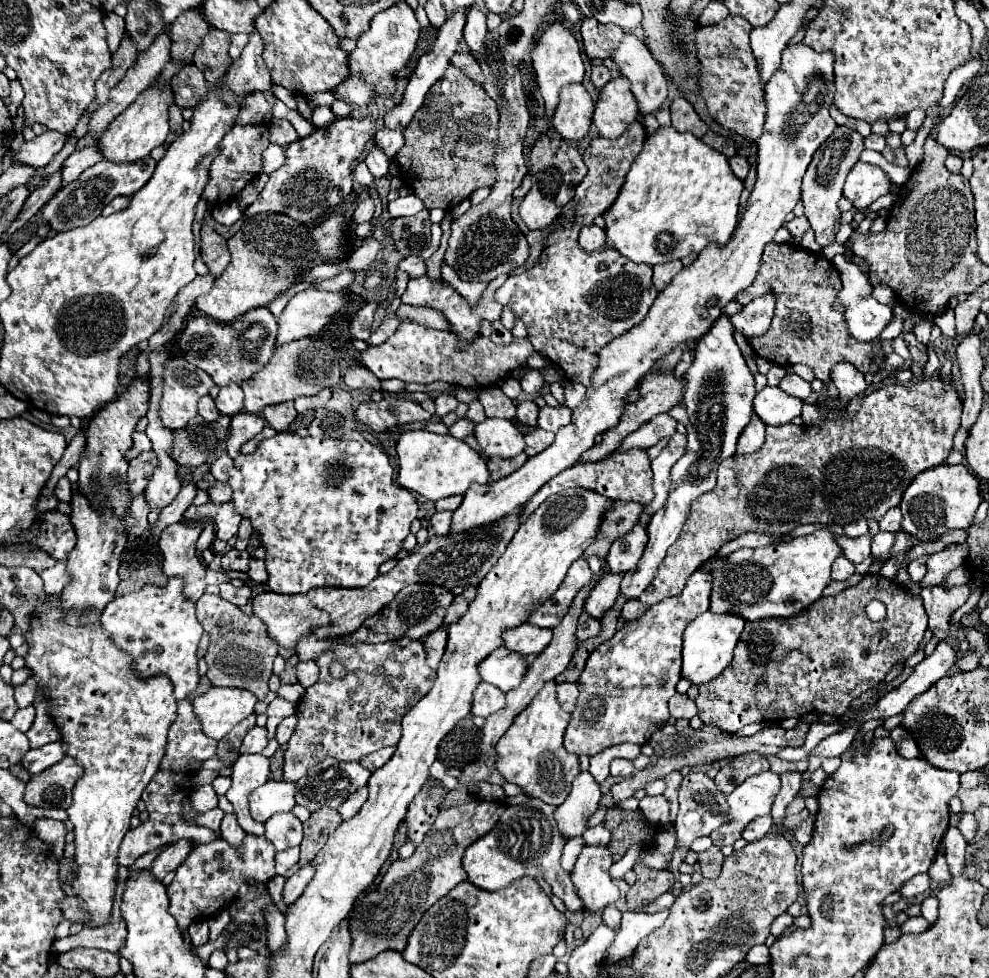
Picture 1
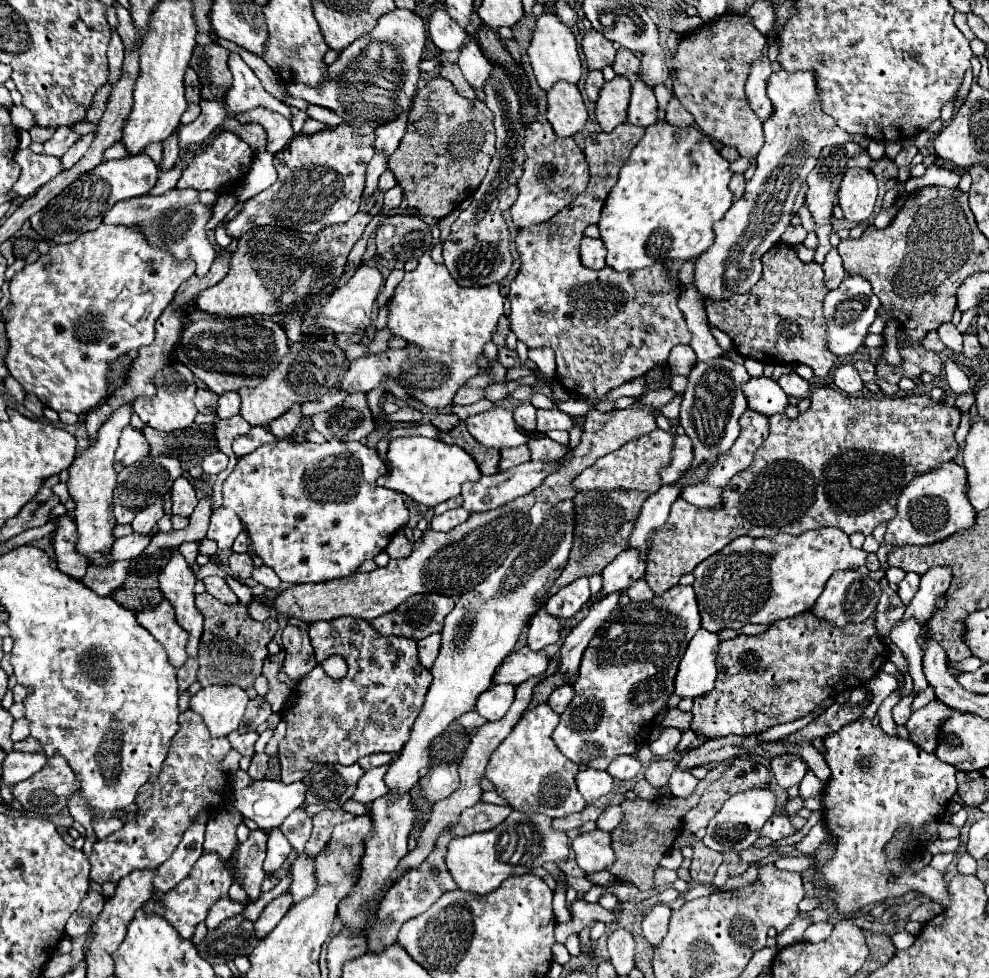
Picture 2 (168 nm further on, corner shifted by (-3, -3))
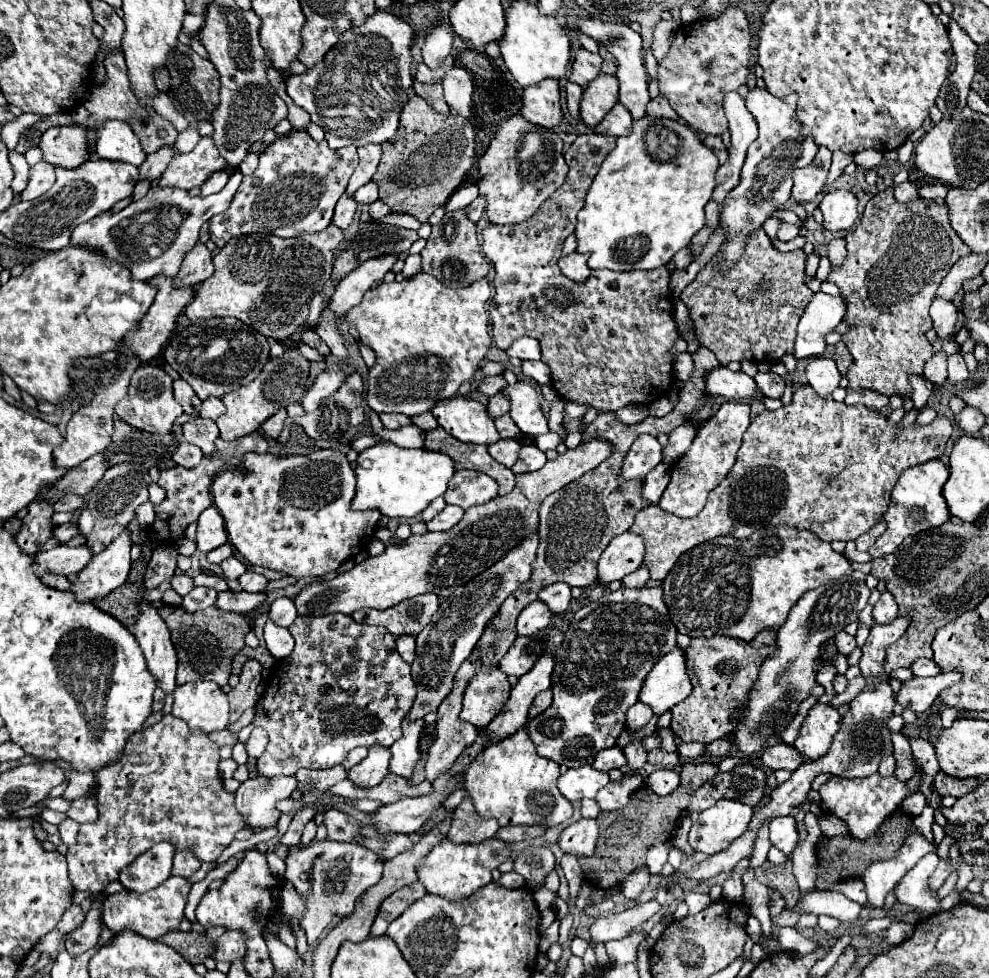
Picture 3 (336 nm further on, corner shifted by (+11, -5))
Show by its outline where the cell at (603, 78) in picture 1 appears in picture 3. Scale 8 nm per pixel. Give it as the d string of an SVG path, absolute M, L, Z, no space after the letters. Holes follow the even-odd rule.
M567 82L567 86L565 86L565 94L567 94L567 108L569 108L571 118L579 120L579 100L581 100L583 88L577 86L577 84L573 84L573 82Z

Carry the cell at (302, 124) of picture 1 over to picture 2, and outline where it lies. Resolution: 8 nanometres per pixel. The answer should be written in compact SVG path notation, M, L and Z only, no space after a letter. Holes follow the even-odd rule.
M237 52L229 54L229 68L233 72L233 86L227 92L227 104L231 112L243 114L255 106L265 106L269 110L275 110L290 119L293 114L287 104L271 96L263 90L259 78L253 74L253 70L243 62L243 58Z

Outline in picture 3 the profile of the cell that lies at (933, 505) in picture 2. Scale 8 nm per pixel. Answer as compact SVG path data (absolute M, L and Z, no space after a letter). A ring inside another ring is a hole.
M929 460L923 466L915 466L909 468L901 474L901 478L897 480L893 492L891 492L891 502L885 510L885 522L887 522L887 530L875 540L875 544L869 548L871 556L885 556L889 552L893 552L909 534L917 534L921 530L927 528L935 528L941 526L949 520L949 510L945 506L943 500L943 484L947 482L949 470L941 460Z

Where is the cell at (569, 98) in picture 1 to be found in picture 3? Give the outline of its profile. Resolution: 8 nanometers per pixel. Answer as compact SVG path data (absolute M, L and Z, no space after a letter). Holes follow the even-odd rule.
M555 78L541 80L523 90L523 108L521 114L543 128L555 128L561 122L559 106L559 84Z

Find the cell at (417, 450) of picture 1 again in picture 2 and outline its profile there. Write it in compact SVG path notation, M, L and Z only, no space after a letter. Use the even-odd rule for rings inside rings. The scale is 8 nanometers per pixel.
M425 436L395 438L389 444L387 460L389 460L389 474L379 480L379 486L387 486L391 490L407 494L411 500L425 506L437 506L449 498L455 498L461 494L463 482L467 480L477 482L481 478L479 466L463 448Z

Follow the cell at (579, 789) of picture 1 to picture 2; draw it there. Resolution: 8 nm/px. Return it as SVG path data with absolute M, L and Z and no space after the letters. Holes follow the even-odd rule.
M583 770L577 774L577 788L585 802L595 802L597 798L613 792L613 778L601 770Z

